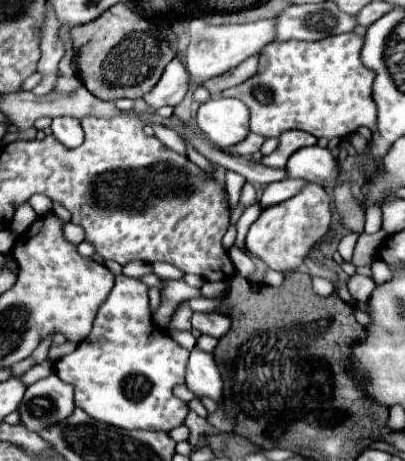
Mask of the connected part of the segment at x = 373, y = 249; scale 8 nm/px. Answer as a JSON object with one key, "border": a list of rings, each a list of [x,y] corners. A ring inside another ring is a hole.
{"border":[[[377,231],[373,235],[359,235],[359,241],[355,245],[353,265],[357,265],[357,267],[359,265],[369,265],[375,259],[375,255],[377,255],[385,237],[387,237],[387,233],[381,233],[381,231]]]}

